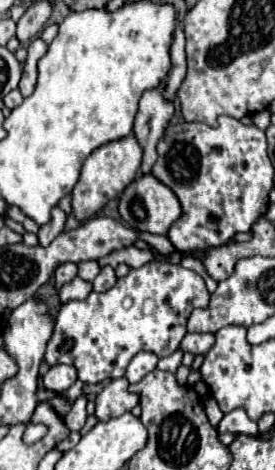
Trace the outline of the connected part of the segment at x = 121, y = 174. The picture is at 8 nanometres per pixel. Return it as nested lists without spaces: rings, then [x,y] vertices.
[[[133,133],[95,149],[83,163],[79,183],[73,189],[73,215],[79,221],[85,221],[91,215],[95,215],[107,201],[115,199],[139,175],[141,159],[143,159],[143,149],[139,147]]]

